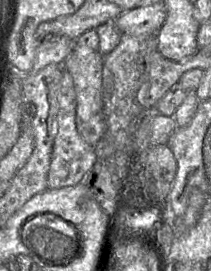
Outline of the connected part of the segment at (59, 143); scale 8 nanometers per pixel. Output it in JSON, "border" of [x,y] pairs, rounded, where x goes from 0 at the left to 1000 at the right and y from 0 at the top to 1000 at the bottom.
{"border":[[[299,262],[280,328],[275,483],[256,517],[242,601],[223,649],[223,697],[351,686],[408,664],[455,598],[450,542],[417,531],[360,465],[360,339],[336,273]]]}

